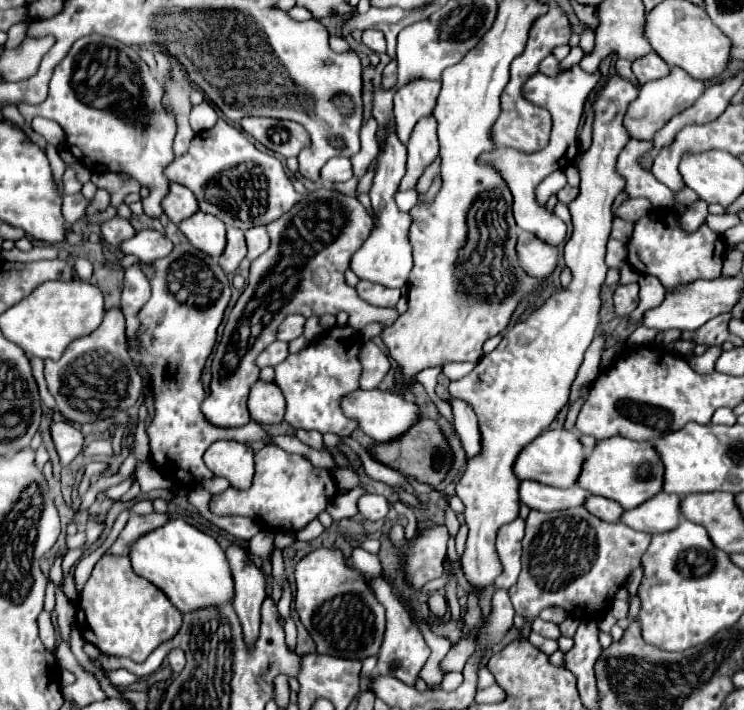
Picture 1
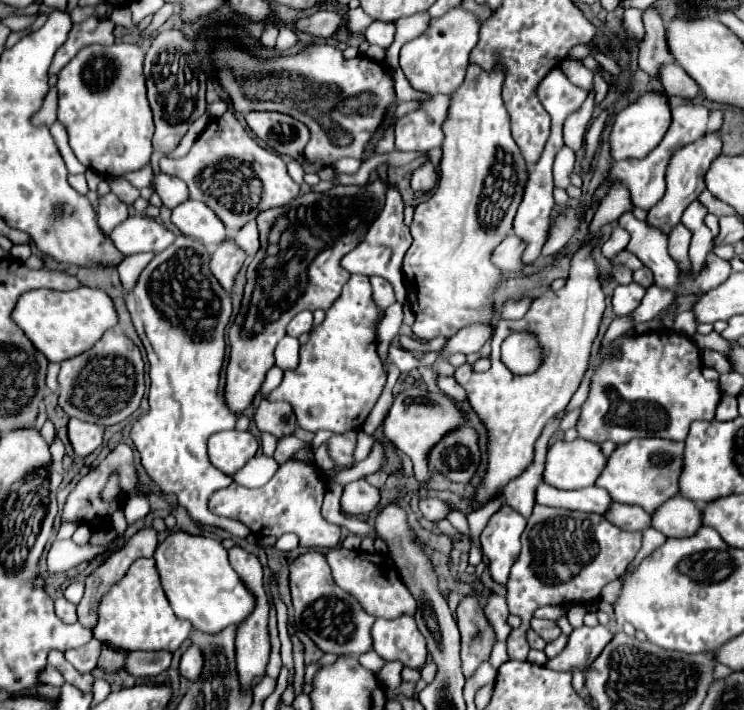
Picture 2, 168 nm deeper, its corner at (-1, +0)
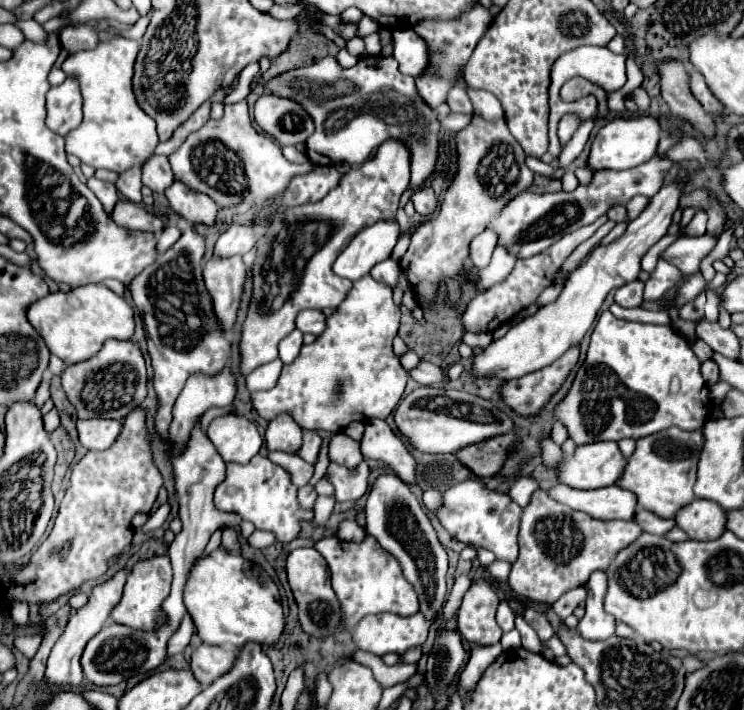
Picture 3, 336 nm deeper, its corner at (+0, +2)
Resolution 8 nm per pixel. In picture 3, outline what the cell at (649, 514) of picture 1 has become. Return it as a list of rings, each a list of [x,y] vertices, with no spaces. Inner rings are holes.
[[[695,499],[693,505],[681,507],[673,519],[689,539],[697,541],[717,539],[725,531],[725,511],[707,499]]]

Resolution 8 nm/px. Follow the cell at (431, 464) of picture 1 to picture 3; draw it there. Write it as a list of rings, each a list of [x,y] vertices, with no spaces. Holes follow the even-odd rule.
[[[513,433],[497,435],[491,439],[479,441],[475,445],[467,445],[459,449],[455,455],[459,463],[465,465],[477,477],[491,477],[501,469],[503,459],[507,457],[509,445],[513,445],[515,441],[517,441],[517,435]]]

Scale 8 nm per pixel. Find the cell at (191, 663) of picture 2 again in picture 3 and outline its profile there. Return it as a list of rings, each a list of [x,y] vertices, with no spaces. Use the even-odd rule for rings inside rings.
[[[201,643],[193,655],[191,655],[191,671],[195,675],[195,679],[201,685],[209,685],[215,677],[219,677],[221,673],[227,673],[227,669],[233,665],[237,651],[227,651],[223,647],[217,645],[207,645]]]

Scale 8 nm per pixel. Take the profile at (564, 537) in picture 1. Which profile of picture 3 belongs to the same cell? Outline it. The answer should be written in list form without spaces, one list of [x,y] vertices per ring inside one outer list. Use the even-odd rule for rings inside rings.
[[[543,489],[533,495],[529,507],[521,515],[519,531],[519,557],[511,565],[509,587],[515,595],[553,605],[563,593],[585,587],[591,573],[607,571],[617,553],[629,547],[641,535],[641,527],[635,521],[601,521],[587,513],[569,509],[547,497]]]

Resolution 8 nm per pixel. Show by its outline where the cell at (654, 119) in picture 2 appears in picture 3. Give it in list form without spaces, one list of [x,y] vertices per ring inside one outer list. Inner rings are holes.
[[[637,115],[637,117],[615,117],[611,119],[595,137],[589,153],[589,165],[585,169],[577,169],[575,176],[581,185],[591,181],[595,169],[629,169],[637,167],[657,151],[657,143],[661,137],[661,125],[653,115]]]

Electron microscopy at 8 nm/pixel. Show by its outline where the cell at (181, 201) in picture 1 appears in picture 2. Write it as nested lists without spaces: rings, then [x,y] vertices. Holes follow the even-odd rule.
[[[158,173],[154,179],[152,179],[152,185],[154,185],[154,191],[160,195],[162,203],[168,207],[168,209],[174,209],[178,203],[186,201],[188,199],[188,187],[182,179],[178,177],[172,177],[172,175],[166,175],[166,173]]]

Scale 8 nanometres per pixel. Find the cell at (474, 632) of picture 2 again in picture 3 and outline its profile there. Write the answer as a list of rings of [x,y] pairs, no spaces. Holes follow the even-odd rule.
[[[485,579],[475,581],[463,595],[459,607],[459,631],[469,645],[495,645],[499,643],[499,625],[495,621],[499,599]]]

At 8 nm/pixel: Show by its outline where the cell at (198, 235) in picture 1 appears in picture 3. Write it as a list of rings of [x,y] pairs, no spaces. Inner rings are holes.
[[[175,181],[171,189],[167,189],[167,199],[171,209],[185,221],[189,221],[191,225],[207,225],[211,227],[215,223],[217,217],[217,205],[213,205],[213,199],[205,197],[203,193],[185,189],[185,185],[181,185],[181,181]]]

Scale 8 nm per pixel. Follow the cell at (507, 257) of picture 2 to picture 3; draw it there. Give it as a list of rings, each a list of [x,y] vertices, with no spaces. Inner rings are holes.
[[[485,229],[485,233],[477,235],[471,241],[471,261],[475,263],[475,267],[479,269],[487,267],[491,263],[491,255],[497,245],[499,245],[499,235],[493,229]]]

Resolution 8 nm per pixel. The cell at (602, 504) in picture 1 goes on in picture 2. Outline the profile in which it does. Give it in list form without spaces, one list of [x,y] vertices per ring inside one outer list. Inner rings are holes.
[[[614,503],[606,515],[614,525],[626,529],[626,531],[644,531],[652,525],[652,515],[642,511],[642,507],[636,505],[622,505]]]

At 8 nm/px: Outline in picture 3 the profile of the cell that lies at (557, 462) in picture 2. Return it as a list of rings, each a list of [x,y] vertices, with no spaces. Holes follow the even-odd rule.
[[[597,441],[579,445],[573,457],[557,467],[557,479],[563,485],[575,489],[599,489],[613,485],[625,467],[625,457],[621,455],[615,441]]]

